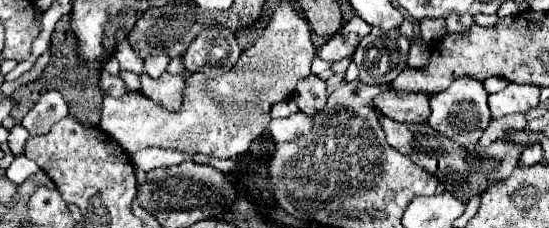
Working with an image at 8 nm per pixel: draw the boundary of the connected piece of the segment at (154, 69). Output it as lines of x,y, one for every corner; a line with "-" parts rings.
157,55
157,57
147,57
145,63
143,63
143,75
149,75
153,79
157,79
165,67
169,63
169,57
167,55

